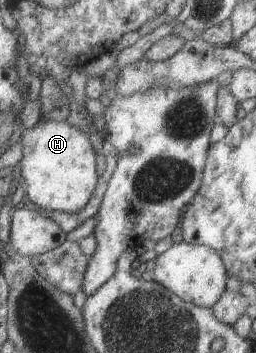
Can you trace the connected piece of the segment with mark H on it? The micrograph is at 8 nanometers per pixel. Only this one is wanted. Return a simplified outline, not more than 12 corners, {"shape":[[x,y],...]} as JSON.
{"shape":[[82,127],[21,129],[24,200],[76,213],[97,184]]}

